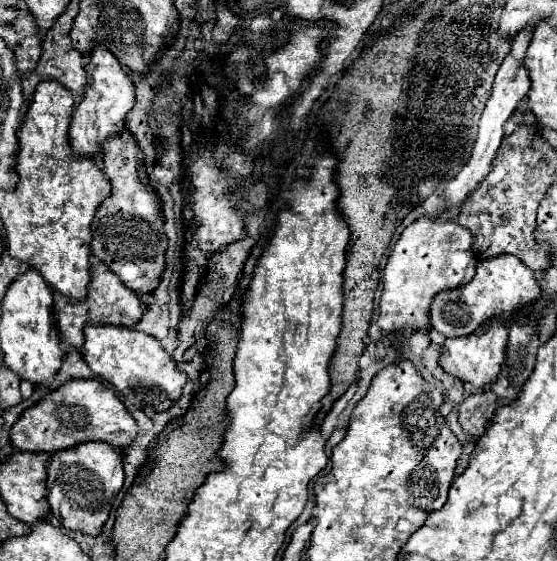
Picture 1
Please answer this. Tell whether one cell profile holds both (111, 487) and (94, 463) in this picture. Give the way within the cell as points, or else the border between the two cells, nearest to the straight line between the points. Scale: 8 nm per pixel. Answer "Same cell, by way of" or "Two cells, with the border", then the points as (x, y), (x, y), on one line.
Same cell, by way of (107, 475)

